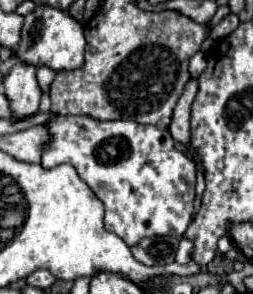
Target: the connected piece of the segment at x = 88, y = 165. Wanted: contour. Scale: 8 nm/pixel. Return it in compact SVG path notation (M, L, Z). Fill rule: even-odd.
M57 116L55 122L47 124L51 132L51 142L43 150L43 168L55 168L59 164L73 164L79 172L79 178L95 192L95 196L105 206L105 228L115 232L125 240L127 246L139 244L139 240L149 236L177 236L181 238L191 224L193 202L195 202L195 180L197 166L195 162L175 148L175 140L169 130L157 126L143 126L133 120L101 122L89 116Z

